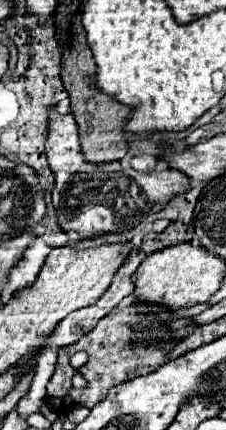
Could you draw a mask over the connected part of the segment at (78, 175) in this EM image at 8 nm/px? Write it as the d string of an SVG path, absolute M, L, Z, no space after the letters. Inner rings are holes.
M53 107L49 111L49 135L47 135L47 159L55 177L53 207L57 211L59 227L75 231L79 239L93 239L105 233L123 233L145 217L165 209L165 205L191 189L187 175L165 169L153 173L137 173L135 169L123 169L121 163L93 165L85 163L79 147L79 129L73 115L59 115Z

